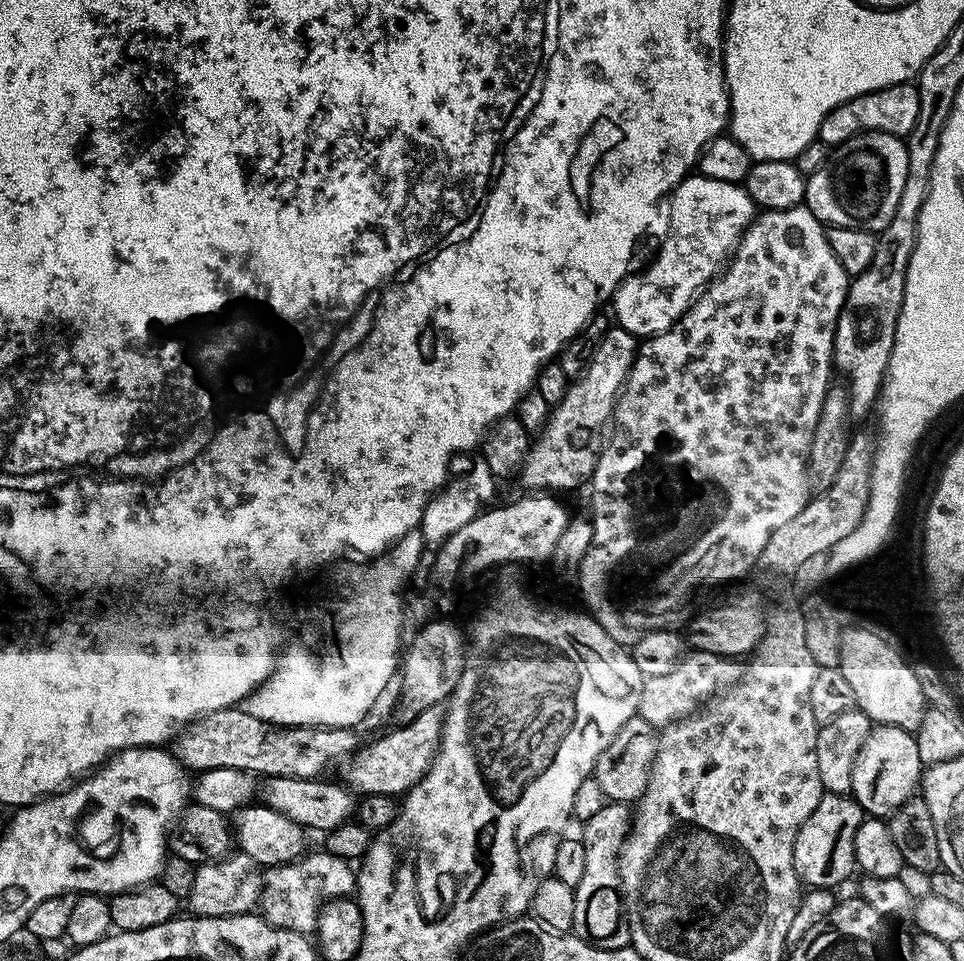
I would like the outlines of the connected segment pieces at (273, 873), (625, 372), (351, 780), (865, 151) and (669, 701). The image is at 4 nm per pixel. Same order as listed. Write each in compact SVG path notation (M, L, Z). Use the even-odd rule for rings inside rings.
M323 850L309 851L289 864L269 867L263 873L264 889L260 891L259 915L276 928L312 934L325 904L351 897L356 890L357 869L349 861Z
M609 327L607 334L597 343L588 369L569 383L566 398L553 407L546 426L533 439L526 462L518 473L518 480L528 487L525 489L564 494L560 492L591 481L600 449L606 440L604 423L613 419L616 401L628 381L637 347L637 337L630 335L625 328Z
M440 704L430 706L430 710L422 710L422 714L414 718L414 722L393 729L393 732L378 737L373 744L363 743L344 761L342 780L353 793L400 798L418 782L422 782L422 778L434 762L436 752L440 749L444 729L444 708Z
M859 132L839 145L828 161L806 179L804 204L827 226L850 226L879 234L894 218L898 198L906 182L908 145L885 132Z
M692 650L666 674L649 676L645 679L640 695L639 716L646 718L657 730L663 730L677 720L686 718L695 712L701 704L728 691L739 681L742 675L742 664L739 659L719 656L713 652Z

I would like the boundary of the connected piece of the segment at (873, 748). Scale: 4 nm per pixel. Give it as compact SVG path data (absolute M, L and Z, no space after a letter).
M877 724L866 734L858 758L854 758L854 782L850 793L858 801L860 809L872 818L887 818L906 798L917 791L922 780L922 765L918 758L918 742L915 735L898 726Z

